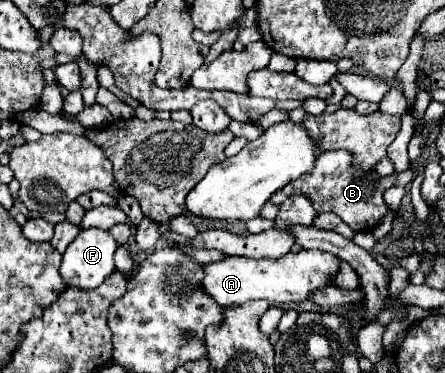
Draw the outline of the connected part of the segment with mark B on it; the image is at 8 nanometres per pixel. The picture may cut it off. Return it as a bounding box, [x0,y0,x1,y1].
[269,149,415,231]

